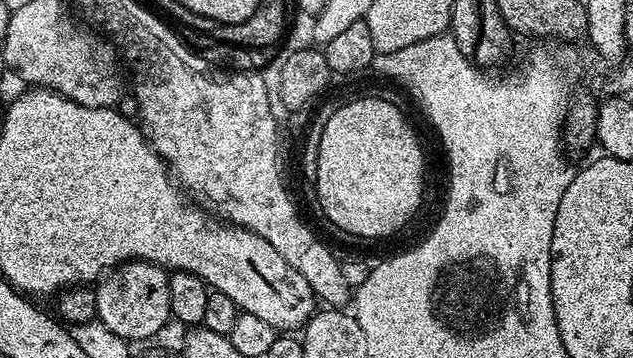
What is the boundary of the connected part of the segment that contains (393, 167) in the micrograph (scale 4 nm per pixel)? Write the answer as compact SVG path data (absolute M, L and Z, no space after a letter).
M374 96L350 100L338 109L335 107L328 122L324 122L318 166L312 176L323 214L340 231L350 236L363 236L366 240L378 240L400 231L422 204L422 144L405 114L392 101L377 100Z

